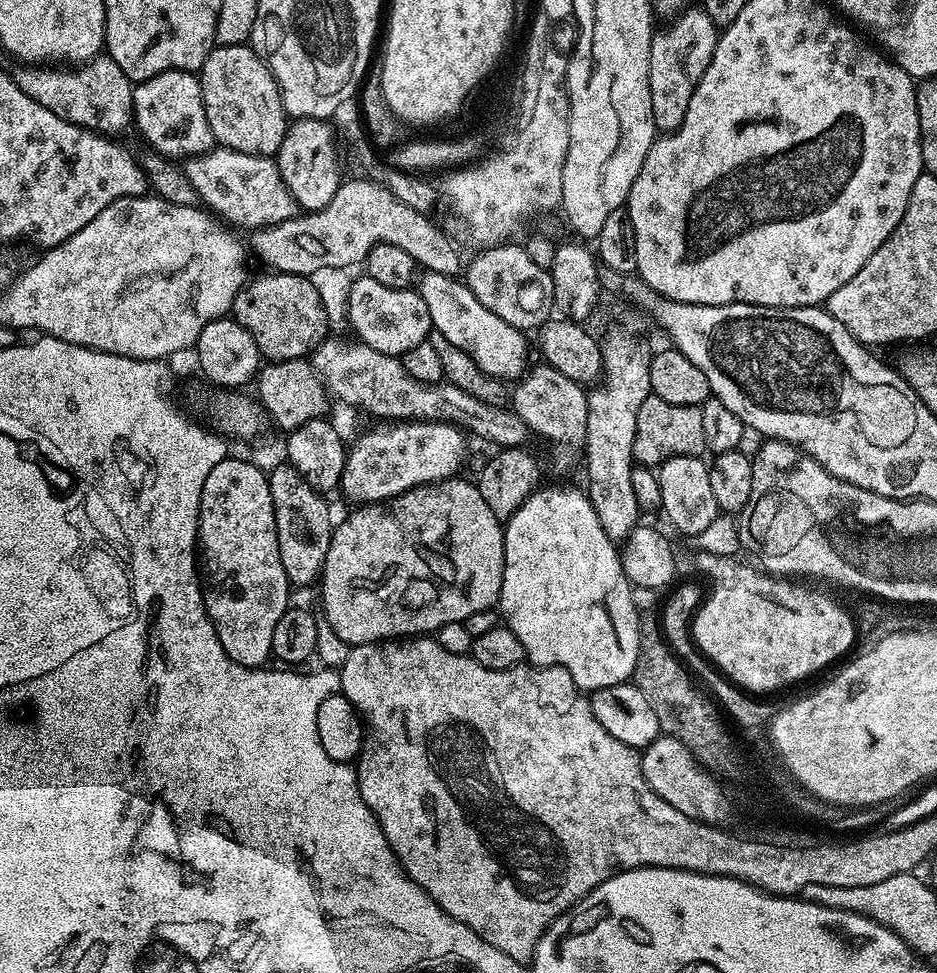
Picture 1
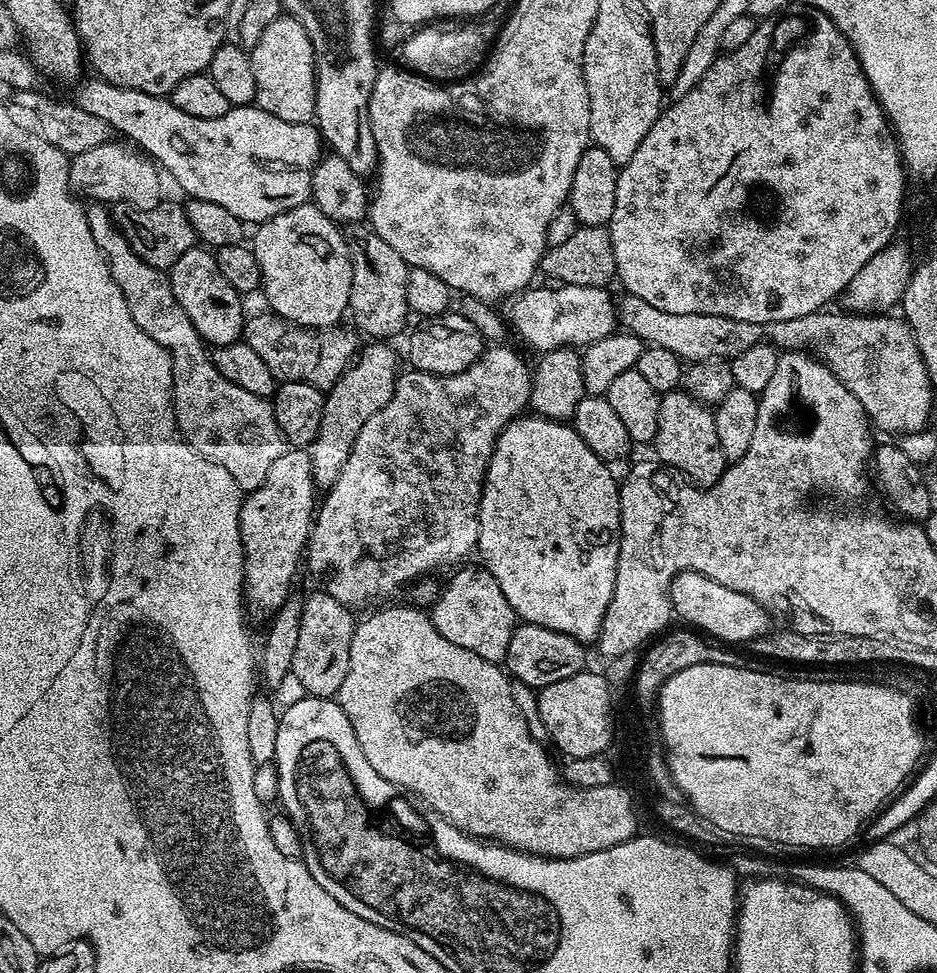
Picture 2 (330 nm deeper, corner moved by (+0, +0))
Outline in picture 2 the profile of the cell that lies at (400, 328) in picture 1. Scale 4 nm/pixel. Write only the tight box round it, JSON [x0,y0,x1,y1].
[346,223,410,338]

